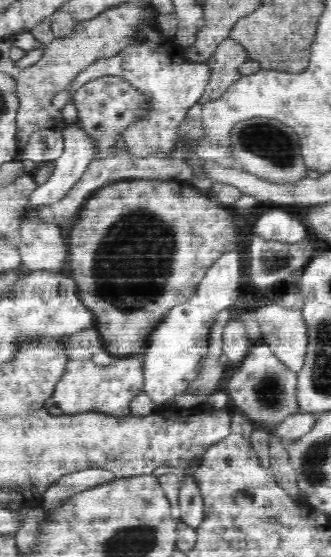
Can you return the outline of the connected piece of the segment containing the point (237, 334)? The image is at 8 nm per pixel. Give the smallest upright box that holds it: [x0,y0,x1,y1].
[222,317,254,367]

